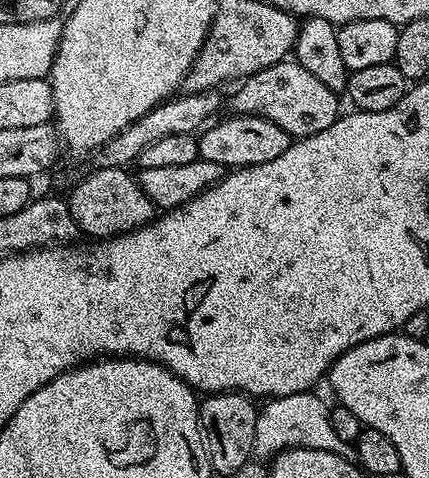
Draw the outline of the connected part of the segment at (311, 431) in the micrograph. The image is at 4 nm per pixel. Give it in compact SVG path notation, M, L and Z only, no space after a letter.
M313 390L304 393L292 393L288 397L267 399L258 407L256 417L256 437L254 438L254 455L257 458L273 460L275 455L287 451L290 447L307 447L321 451L337 451L348 460L356 455L355 448L340 441L332 430L330 407Z

